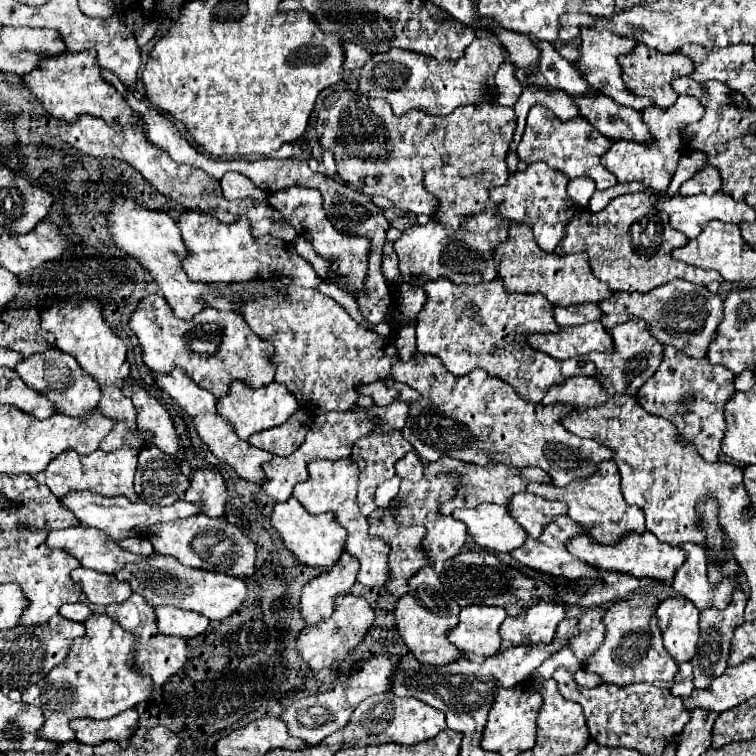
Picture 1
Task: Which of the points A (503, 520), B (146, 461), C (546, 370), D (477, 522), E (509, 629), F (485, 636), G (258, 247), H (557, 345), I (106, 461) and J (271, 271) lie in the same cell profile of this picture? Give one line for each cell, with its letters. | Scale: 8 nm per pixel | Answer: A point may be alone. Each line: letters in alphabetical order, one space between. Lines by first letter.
A D
B
C
E
F
G J
H
I

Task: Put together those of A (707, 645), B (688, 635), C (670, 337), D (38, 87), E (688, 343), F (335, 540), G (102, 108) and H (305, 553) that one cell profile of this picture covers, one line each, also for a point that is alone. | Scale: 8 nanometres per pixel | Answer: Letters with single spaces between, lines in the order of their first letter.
A
B
C E
D G
F H

